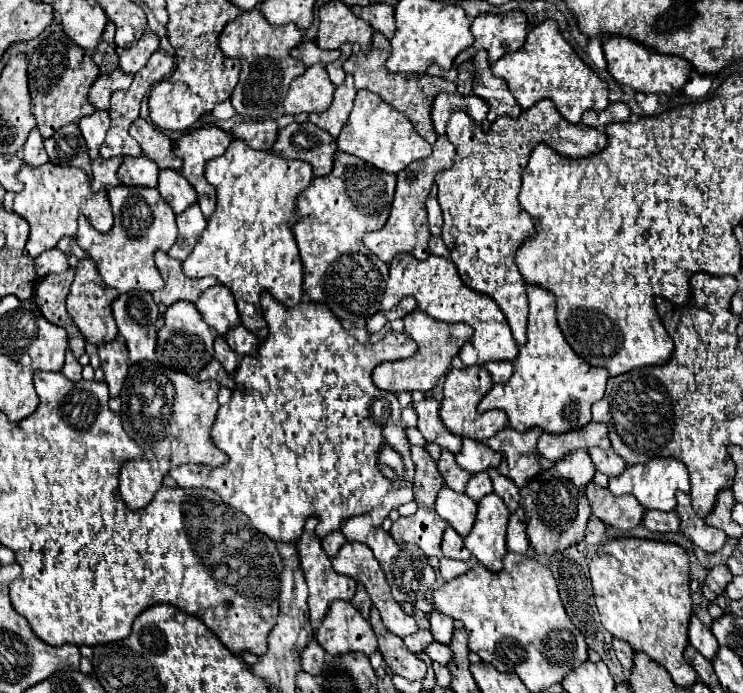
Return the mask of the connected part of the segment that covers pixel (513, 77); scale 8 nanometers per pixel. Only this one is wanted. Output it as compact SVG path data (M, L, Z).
M544 20L534 26L520 50L506 54L492 64L492 74L508 84L512 96L524 110L542 98L550 98L558 112L572 124L578 124L586 110L594 108L600 112L608 106L608 84L578 58L570 42L562 36L556 20Z

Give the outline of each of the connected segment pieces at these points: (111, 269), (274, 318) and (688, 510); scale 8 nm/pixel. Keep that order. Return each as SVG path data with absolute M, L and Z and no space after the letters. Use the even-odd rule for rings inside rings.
M114 186L108 188L108 198L114 210L114 226L110 232L98 232L88 220L78 220L78 244L88 252L88 256L96 262L102 280L116 288L118 292L130 290L160 290L164 280L154 264L154 252L164 250L168 252L170 246L176 242L176 216L162 200L156 188L142 188L142 186Z
M264 292L262 312L268 324L268 336L260 342L256 356L244 356L240 360L234 380L242 388L232 390L230 402L220 406L212 426L214 444L228 456L228 462L218 468L182 464L172 468L170 476L182 488L204 486L218 492L226 504L244 512L254 528L272 540L298 540L310 516L318 516L320 538L330 530L338 530L344 518L358 514L370 514L374 526L380 526L390 510L412 502L414 462L400 424L400 402L396 394L374 386L372 370L380 362L414 356L416 344L406 332L394 330L376 344L360 344L342 328L330 308L318 302L300 302L286 308ZM384 450L398 452L398 458L382 456Z
M684 492L676 494L678 498L678 506L676 512L680 516L680 532L686 534L698 548L702 548L704 552L716 552L724 546L726 542L726 534L718 528L708 526L694 510L690 504L690 496Z

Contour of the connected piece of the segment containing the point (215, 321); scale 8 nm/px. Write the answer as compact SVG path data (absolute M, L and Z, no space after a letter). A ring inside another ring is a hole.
M216 284L202 292L202 296L196 300L196 308L220 336L226 334L226 328L240 324L234 294L222 284Z

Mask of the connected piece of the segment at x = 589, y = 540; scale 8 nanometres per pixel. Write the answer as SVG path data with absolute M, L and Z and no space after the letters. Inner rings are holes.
M590 516L588 524L586 524L584 542L586 544L598 544L604 538L604 532L606 532L606 524L602 524L602 520L596 520L596 516Z

